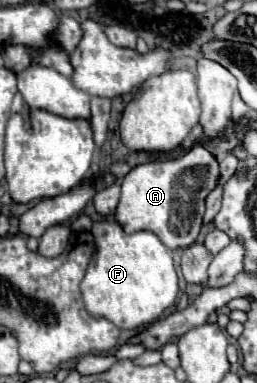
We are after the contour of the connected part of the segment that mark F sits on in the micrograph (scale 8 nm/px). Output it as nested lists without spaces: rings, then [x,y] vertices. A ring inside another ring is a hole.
[[[107,218],[107,220],[95,222],[91,228],[91,234],[95,240],[95,256],[93,256],[93,262],[89,262],[89,268],[81,282],[81,292],[83,292],[85,308],[93,318],[105,318],[115,326],[119,326],[121,330],[137,330],[157,322],[163,316],[163,312],[175,306],[177,292],[179,292],[177,270],[173,266],[171,250],[165,248],[153,232],[125,234],[113,218]]]

